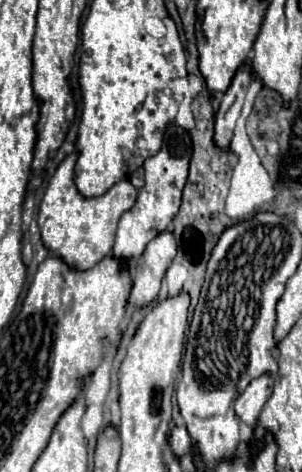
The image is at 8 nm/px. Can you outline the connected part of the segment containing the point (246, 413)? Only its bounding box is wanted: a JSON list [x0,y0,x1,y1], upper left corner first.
[235,373,273,427]

